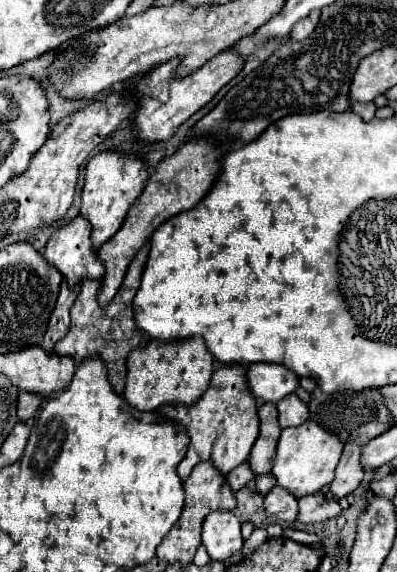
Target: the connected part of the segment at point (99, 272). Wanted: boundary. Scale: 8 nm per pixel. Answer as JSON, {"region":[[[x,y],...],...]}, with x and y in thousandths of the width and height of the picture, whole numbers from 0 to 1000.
{"region":[[[202,376],[186,386],[176,386],[171,393],[151,397],[146,404],[131,407],[131,414],[121,418],[106,446],[121,456],[121,463],[131,463],[136,470],[146,470],[156,477],[156,484],[171,491],[176,505],[186,505],[212,488],[242,491],[242,488],[257,488],[257,481],[262,481],[262,467],[247,456],[242,439],[227,425],[227,390]]]}

